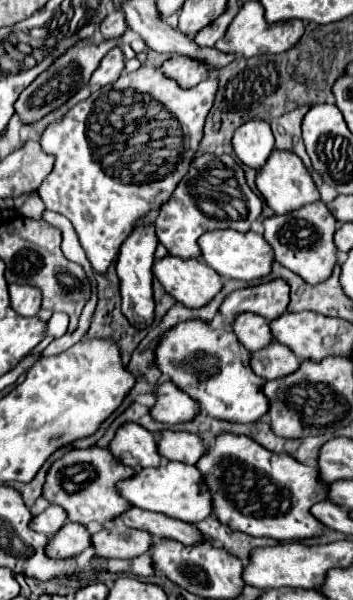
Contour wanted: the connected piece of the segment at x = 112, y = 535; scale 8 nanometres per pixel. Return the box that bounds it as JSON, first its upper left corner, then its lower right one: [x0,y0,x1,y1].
[92,522,154,558]

